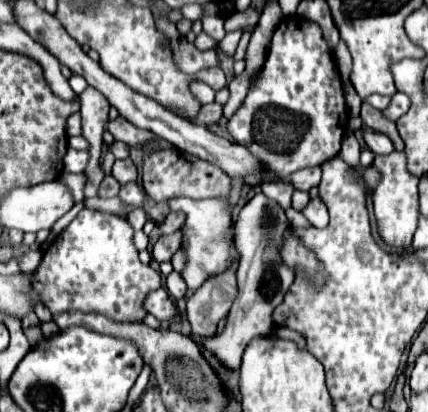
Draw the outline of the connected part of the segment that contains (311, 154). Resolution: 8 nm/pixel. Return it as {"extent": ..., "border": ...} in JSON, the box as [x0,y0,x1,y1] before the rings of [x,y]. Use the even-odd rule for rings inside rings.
{"extent":[226,16,348,180],"border":[[[284,16],[272,36],[268,58],[246,94],[240,108],[228,118],[226,132],[236,144],[242,144],[262,166],[264,178],[286,180],[292,172],[312,166],[322,166],[326,160],[334,158],[340,152],[340,142],[348,126],[348,110],[344,102],[342,82],[336,68],[336,62],[330,54],[322,30],[316,22],[310,22],[302,16]]]}

